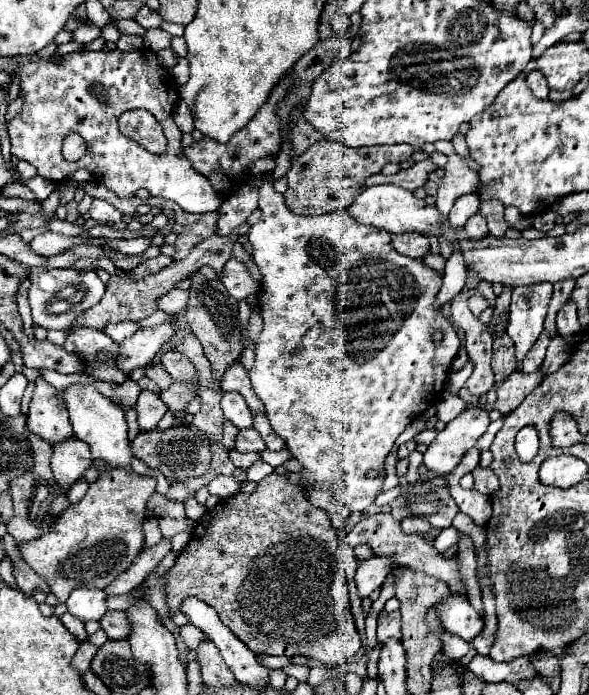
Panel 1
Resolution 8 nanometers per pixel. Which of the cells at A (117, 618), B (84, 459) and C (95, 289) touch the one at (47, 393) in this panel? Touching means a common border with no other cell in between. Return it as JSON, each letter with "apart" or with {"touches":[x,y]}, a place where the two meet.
{"A":"apart","B":{"touches":[62,442]},"C":"apart"}

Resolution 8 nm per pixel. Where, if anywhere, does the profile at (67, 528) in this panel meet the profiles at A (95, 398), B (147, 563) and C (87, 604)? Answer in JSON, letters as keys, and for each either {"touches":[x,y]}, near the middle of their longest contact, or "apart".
{"A":{"touches":[123,468]},"B":{"touches":[124,571]},"C":{"touches":[85,587]}}

